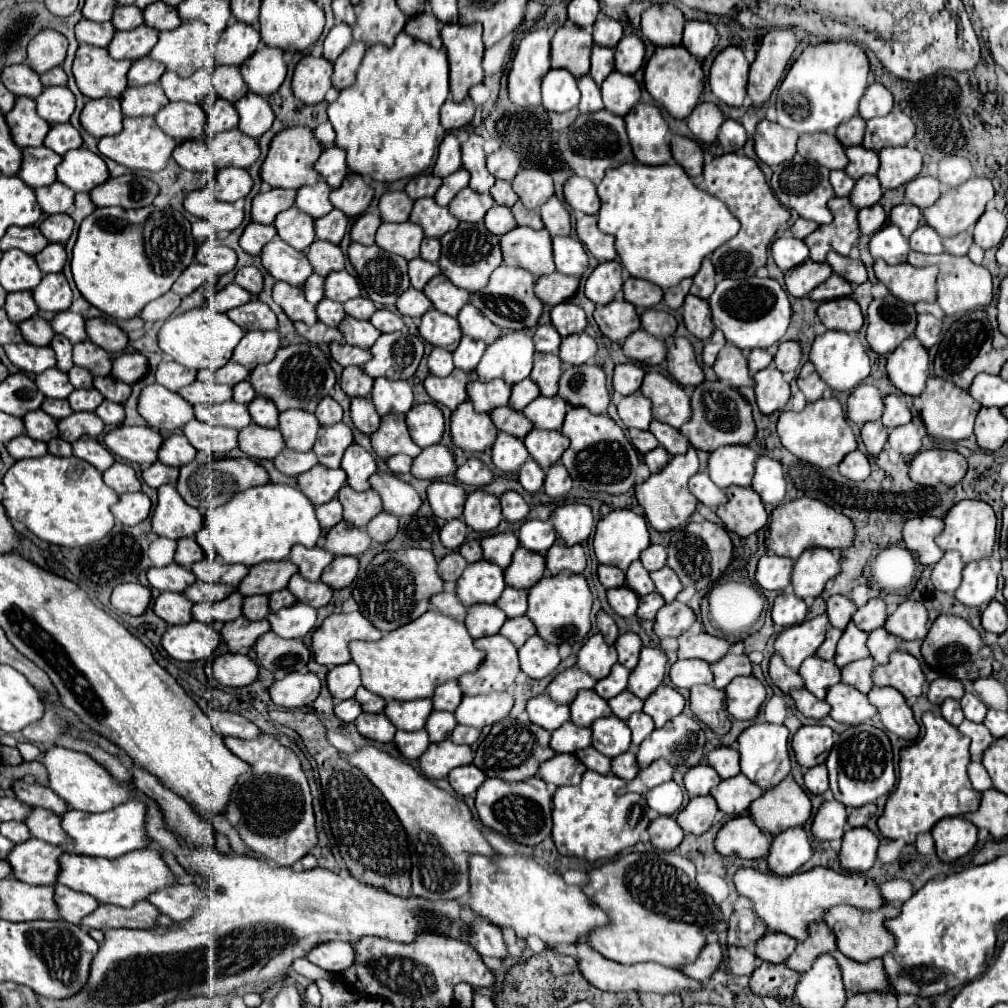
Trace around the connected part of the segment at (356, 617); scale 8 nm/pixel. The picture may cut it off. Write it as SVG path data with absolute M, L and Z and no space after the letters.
M361 612L351 614L331 614L313 632L311 650L317 664L339 666L351 660L347 644L351 640L379 640L381 630L377 630Z

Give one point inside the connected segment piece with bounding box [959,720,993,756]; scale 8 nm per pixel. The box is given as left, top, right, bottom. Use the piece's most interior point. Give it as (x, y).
(981, 738)

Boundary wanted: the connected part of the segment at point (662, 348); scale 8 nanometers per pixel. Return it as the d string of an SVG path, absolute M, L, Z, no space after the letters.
M643 328L633 332L625 344L623 344L623 354L641 364L661 364L667 356L667 346L665 342L649 336Z

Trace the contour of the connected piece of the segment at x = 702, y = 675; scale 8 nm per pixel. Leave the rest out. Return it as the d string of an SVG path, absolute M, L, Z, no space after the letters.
M677 660L669 670L675 688L691 688L695 684L711 684L713 674L705 660Z

